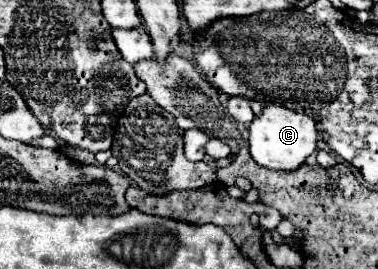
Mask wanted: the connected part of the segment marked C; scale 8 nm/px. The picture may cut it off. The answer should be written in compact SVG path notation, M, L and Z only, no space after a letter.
M265 103L263 115L255 117L249 125L249 151L251 157L275 171L295 171L299 169L307 157L317 149L317 129L315 121L307 115L301 115L297 111L291 111L277 103Z

